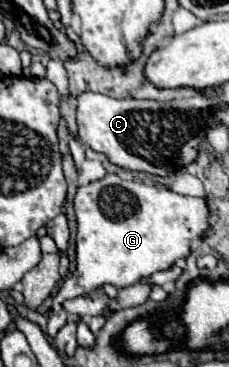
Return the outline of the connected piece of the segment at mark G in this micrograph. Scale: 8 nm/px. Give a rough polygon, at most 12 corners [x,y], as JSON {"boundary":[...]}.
{"boundary":[[105,175],[77,189],[65,299],[129,287],[189,255],[203,199]]}

